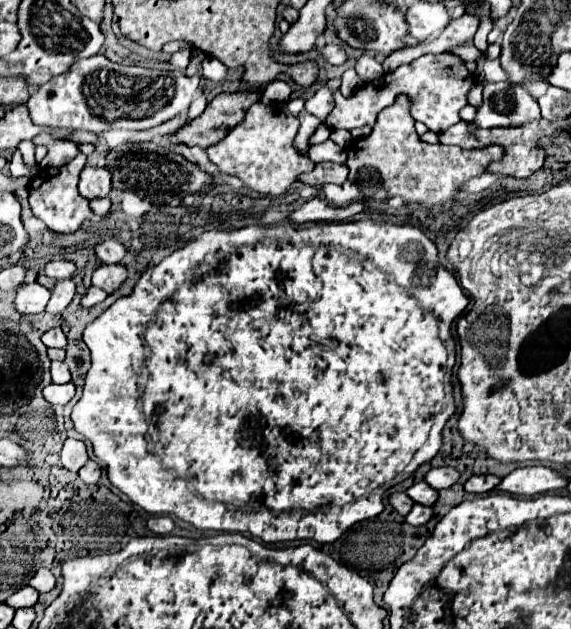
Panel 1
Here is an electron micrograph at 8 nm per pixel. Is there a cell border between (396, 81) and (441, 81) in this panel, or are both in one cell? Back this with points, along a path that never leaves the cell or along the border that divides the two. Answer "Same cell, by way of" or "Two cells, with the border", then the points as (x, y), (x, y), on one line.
Same cell, by way of (420, 77)

